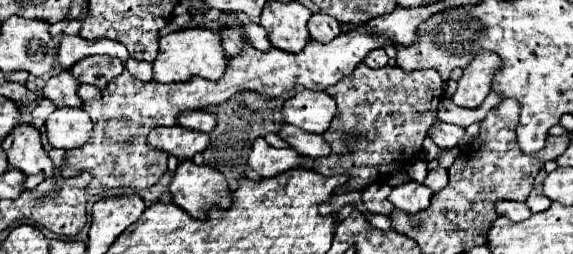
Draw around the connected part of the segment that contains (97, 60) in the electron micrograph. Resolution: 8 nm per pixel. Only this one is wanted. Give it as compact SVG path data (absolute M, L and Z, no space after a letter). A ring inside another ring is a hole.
M108 55L86 57L70 69L74 79L78 79L80 83L94 85L98 89L104 89L122 71L124 71L124 63L118 57L108 57Z

